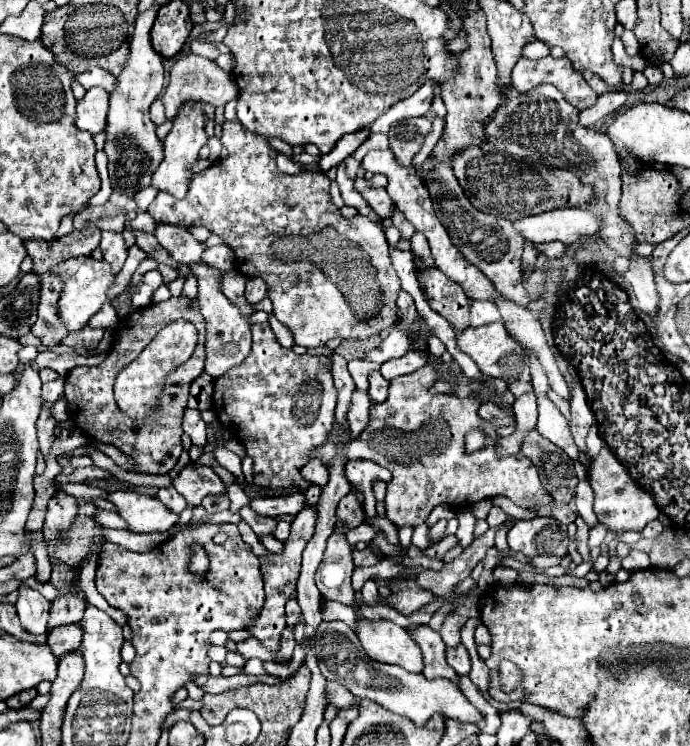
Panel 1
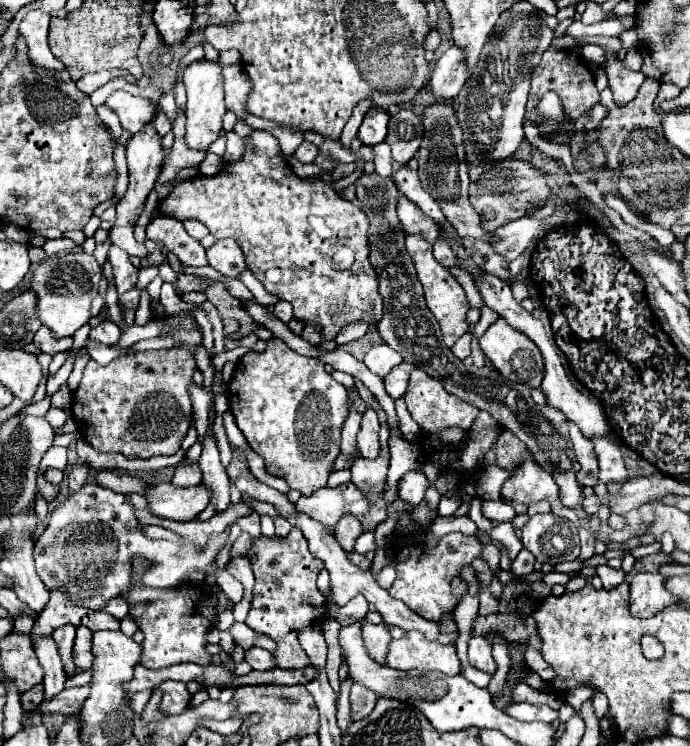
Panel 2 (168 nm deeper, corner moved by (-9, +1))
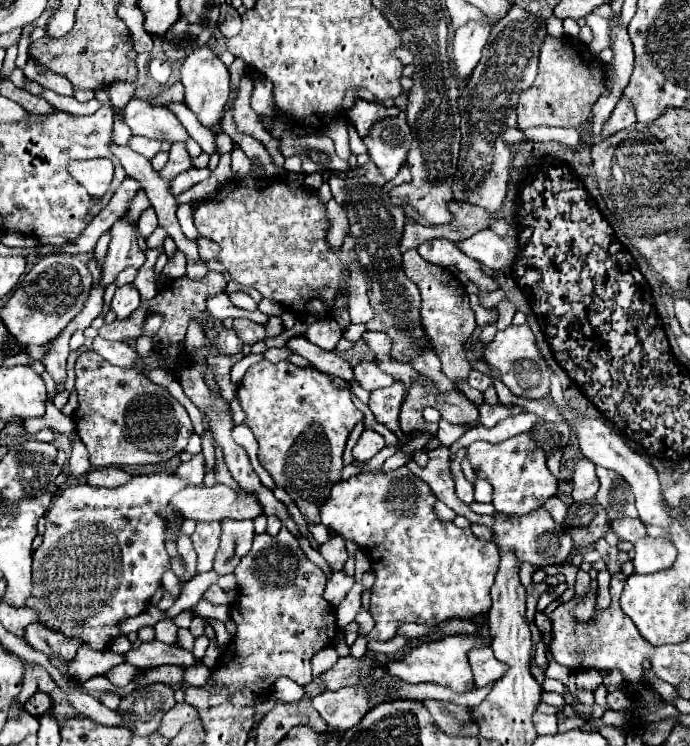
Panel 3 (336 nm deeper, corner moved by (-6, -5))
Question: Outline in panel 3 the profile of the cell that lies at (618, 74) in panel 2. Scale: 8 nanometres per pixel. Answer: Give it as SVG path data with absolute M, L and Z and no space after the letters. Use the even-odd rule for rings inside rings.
M620 98L618 104L616 104L616 108L612 110L610 118L604 122L600 136L602 136L602 138L608 138L608 136L612 136L612 134L616 134L616 132L632 126L634 122L636 122L636 116L634 116L634 112L632 112L632 106L628 104L628 100Z

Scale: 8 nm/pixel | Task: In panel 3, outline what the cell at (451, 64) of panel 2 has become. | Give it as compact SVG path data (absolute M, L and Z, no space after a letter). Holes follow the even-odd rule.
M468 22L456 30L456 38L452 42L452 64L458 78L468 78L476 68L484 46L488 44L492 26L484 22Z

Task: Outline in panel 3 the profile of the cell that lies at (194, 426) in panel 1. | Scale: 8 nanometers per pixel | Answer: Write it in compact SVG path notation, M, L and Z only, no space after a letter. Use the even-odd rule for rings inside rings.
M198 522L190 540L198 554L196 572L202 574L202 572L212 570L214 554L218 550L218 542L220 542L220 522Z

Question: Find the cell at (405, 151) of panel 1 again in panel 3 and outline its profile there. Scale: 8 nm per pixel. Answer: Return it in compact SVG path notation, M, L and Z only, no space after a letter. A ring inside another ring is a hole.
M404 114L396 118L382 118L372 124L368 136L362 138L362 142L366 144L368 156L378 166L380 174L386 180L392 180L404 164L412 142Z

